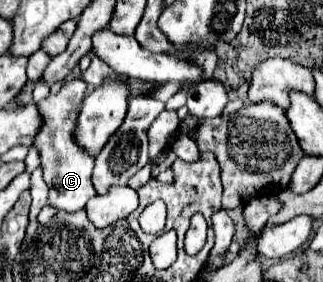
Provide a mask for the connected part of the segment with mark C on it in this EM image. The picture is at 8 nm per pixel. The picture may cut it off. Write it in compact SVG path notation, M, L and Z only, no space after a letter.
M82 78L66 80L62 90L56 96L48 96L38 104L38 110L44 116L44 128L42 128L40 136L36 136L34 146L38 146L38 150L40 150L44 182L50 188L48 204L54 206L56 210L64 210L64 212L78 212L86 206L86 202L90 198L96 196L96 190L92 184L94 158L84 156L84 152L80 152L80 150L76 152L76 143L73 138L76 116L80 112L84 92L86 92L86 82Z

